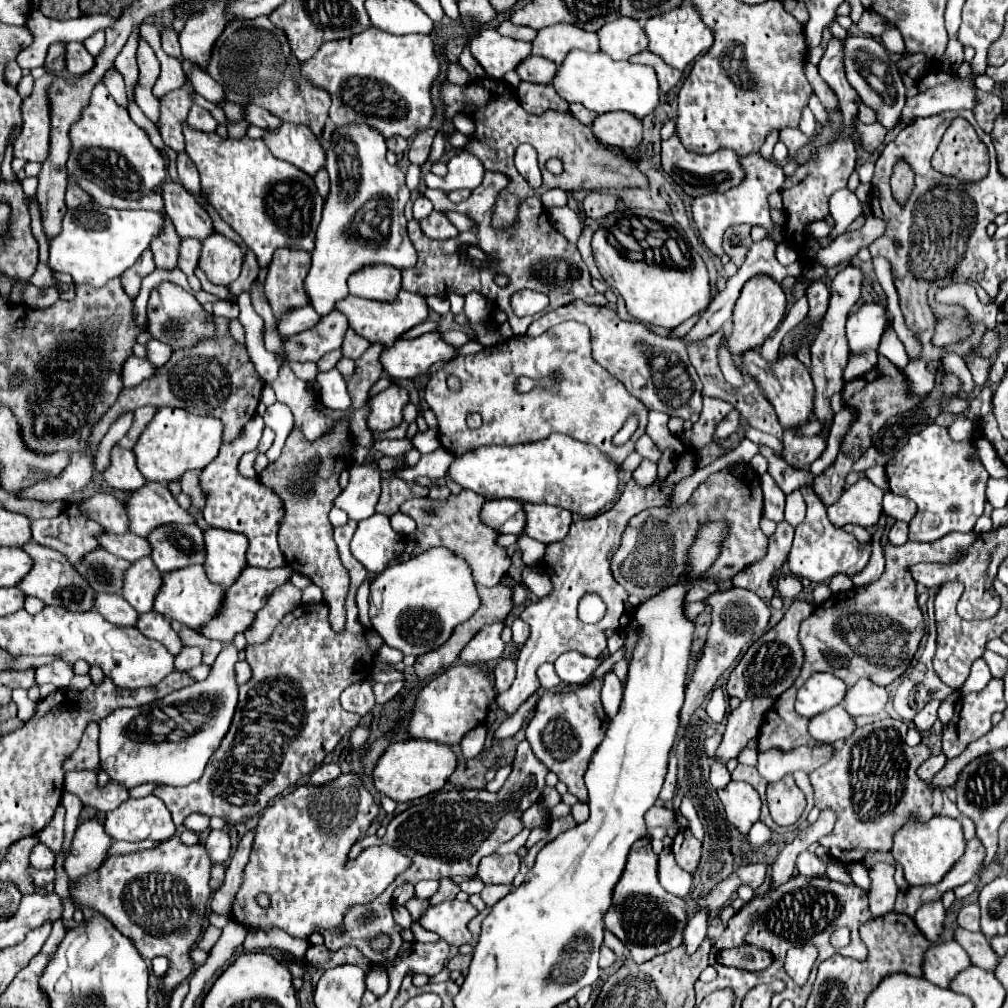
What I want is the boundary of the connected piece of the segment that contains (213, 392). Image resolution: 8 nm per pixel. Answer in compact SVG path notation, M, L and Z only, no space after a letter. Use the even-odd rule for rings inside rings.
M214 317L214 337L202 339L202 343L196 343L194 347L184 347L172 353L170 361L162 365L154 377L142 381L138 387L126 389L120 393L118 401L110 407L110 411L98 421L98 425L92 429L90 443L94 447L102 441L112 421L126 409L134 411L144 405L154 407L182 407L196 415L210 415L216 419L222 419L224 433L222 443L232 443L238 439L242 427L256 415L256 407L260 403L264 381L256 373L252 361L248 359L246 347L236 343L228 333L228 319L226 317Z

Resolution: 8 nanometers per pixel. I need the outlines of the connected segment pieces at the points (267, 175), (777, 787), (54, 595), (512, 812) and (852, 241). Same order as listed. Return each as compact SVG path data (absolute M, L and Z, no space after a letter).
M184 123L184 139L186 139L186 153L198 167L202 179L202 193L208 203L218 211L218 215L244 239L244 243L256 253L260 267L266 267L272 259L274 249L278 247L298 247L312 251L314 249L314 235L320 223L320 213L324 199L318 195L314 179L306 175L302 169L274 157L262 139L222 139L218 133L204 133L194 131Z
M784 775L776 783L768 783L766 801L774 823L794 825L806 807L806 795L798 789L792 775Z
M34 541L26 543L24 551L34 559L34 567L28 571L26 579L22 579L22 583L18 583L18 589L24 595L38 597L46 605L58 605L58 607L64 607L64 609L70 609L70 611L90 611L94 607L92 587L86 583L86 579L82 579L74 571L70 561L62 553L58 553L54 549L48 549L48 547L42 547Z
M524 739L518 743L516 757L512 763L512 773L506 779L504 787L498 793L490 793L486 789L452 789L440 791L434 797L408 807L404 813L396 815L386 829L384 837L366 835L352 849L350 859L358 857L362 849L372 845L390 845L410 857L412 865L398 881L420 881L420 879L442 879L466 875L474 877L478 863L484 855L494 853L504 841L510 841L518 835L522 827L522 813L538 803L540 793L544 789L544 779L548 775L548 767L536 759L530 743Z
M874 215L866 217L864 227L850 231L850 233L842 233L840 237L836 237L828 247L818 251L818 263L824 267L836 267L836 265L844 265L850 263L856 253L862 247L868 247L874 239L878 239L886 229L886 223Z

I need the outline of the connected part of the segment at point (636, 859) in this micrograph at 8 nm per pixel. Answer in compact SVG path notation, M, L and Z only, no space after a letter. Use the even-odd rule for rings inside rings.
M648 837L636 841L630 849L622 879L614 887L612 907L604 917L604 925L628 947L630 957L636 963L646 963L682 943L682 929L686 927L686 903L660 887L656 877L656 855L652 853Z

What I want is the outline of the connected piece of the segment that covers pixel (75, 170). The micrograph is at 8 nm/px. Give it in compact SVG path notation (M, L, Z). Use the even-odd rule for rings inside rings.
M104 83L94 87L90 103L84 107L78 123L70 127L70 141L72 147L66 165L68 173L76 179L90 179L110 195L122 199L140 199L150 195L166 179L166 163L162 151L150 143L144 129L140 129L128 117L128 111L116 105Z

